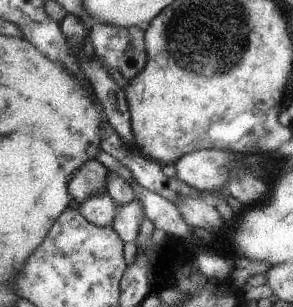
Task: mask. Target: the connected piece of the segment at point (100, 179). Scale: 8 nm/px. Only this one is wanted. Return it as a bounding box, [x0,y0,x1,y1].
[67,159,107,204]

